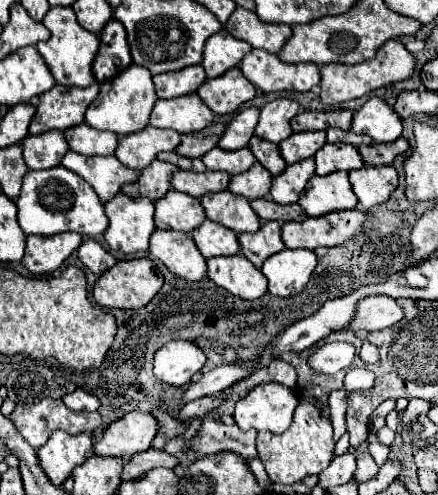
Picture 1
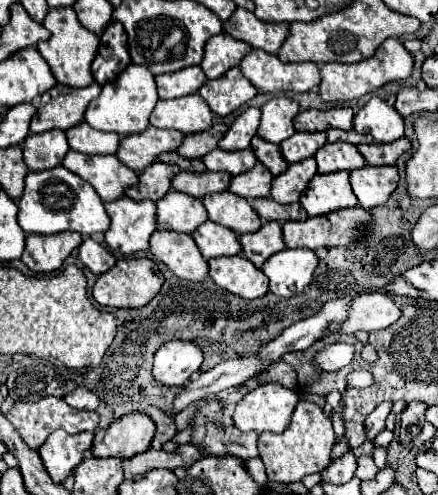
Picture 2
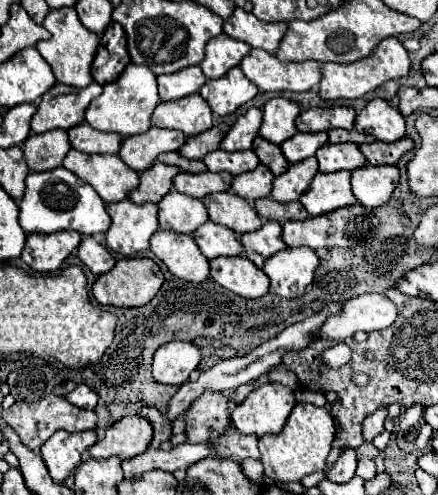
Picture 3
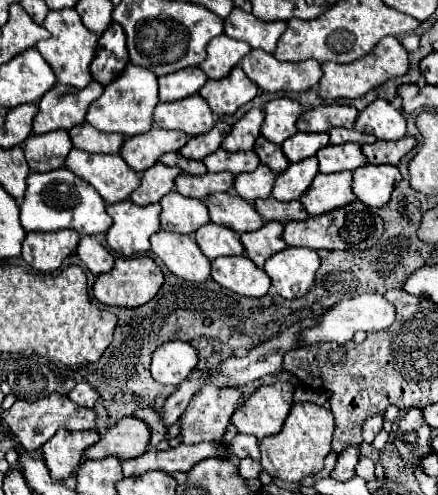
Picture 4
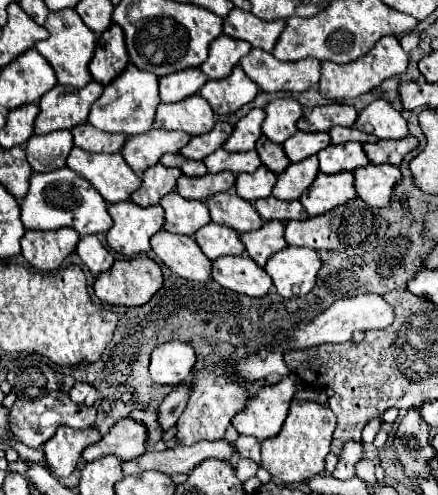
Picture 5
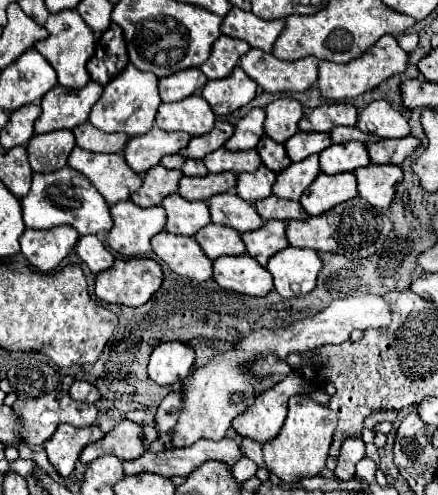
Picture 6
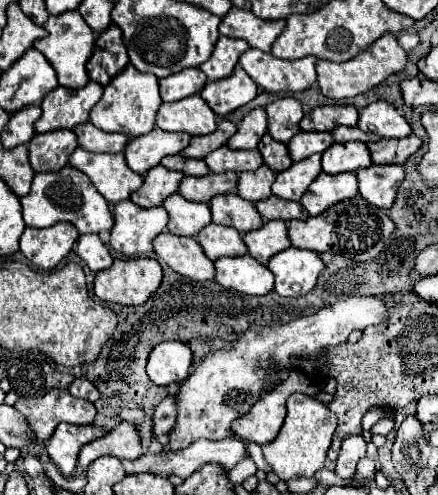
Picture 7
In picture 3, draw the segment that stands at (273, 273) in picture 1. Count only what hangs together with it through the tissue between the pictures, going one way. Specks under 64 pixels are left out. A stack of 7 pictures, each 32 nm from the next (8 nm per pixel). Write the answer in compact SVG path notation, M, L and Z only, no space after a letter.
M286 248L266 260L264 272L278 296L296 298L306 292L308 284L312 284L318 264L320 260L312 248Z

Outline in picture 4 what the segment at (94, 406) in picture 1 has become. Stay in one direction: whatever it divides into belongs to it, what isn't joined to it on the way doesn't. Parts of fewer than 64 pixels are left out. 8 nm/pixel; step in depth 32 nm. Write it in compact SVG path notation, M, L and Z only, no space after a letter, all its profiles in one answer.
M86 382L76 384L74 390L68 396L70 396L72 402L76 402L80 406L88 406L88 408L92 408L94 402L100 398L100 394L96 394L96 390L90 384L86 384Z

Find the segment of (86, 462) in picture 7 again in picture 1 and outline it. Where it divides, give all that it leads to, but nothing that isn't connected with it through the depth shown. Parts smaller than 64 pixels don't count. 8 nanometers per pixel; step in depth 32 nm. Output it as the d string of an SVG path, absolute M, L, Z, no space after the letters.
M128 412L104 430L104 438L94 444L98 456L118 456L130 460L134 454L150 448L158 424L148 412Z

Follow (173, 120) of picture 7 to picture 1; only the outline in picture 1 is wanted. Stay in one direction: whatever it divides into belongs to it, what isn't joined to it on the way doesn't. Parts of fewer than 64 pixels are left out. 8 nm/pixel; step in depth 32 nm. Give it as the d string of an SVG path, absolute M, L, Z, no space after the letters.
M198 94L172 98L172 100L158 100L150 124L156 128L172 128L180 134L200 132L212 124L212 110L202 102Z

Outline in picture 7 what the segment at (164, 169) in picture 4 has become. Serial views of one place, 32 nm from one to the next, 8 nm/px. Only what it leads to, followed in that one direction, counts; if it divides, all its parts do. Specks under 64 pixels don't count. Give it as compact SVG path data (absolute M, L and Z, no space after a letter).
M154 166L152 170L146 172L144 184L140 186L140 190L132 192L130 200L142 208L162 206L162 202L168 196L178 192L178 184L182 182L182 178L184 178L182 172L168 170L164 166Z

